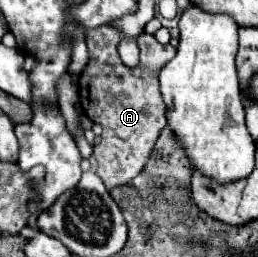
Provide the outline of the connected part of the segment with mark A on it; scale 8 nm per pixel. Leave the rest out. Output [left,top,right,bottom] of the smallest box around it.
[78,25,176,191]

